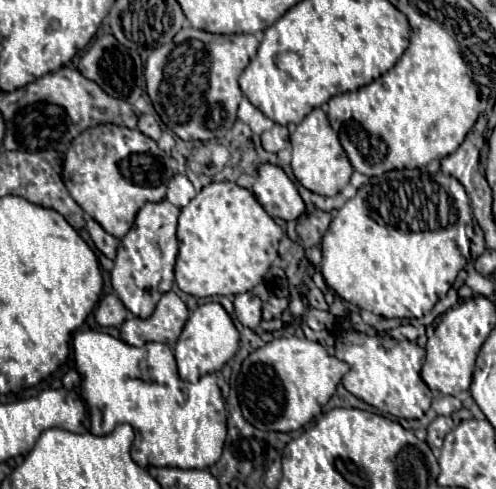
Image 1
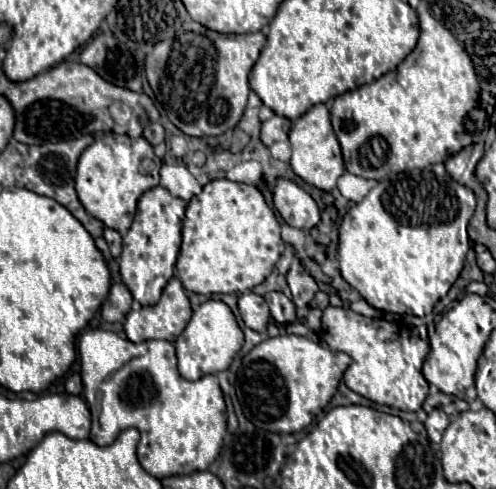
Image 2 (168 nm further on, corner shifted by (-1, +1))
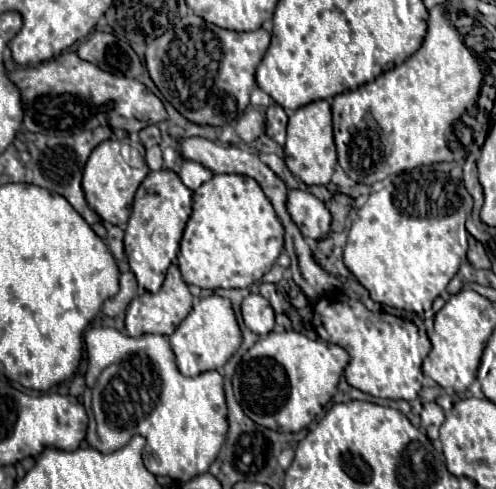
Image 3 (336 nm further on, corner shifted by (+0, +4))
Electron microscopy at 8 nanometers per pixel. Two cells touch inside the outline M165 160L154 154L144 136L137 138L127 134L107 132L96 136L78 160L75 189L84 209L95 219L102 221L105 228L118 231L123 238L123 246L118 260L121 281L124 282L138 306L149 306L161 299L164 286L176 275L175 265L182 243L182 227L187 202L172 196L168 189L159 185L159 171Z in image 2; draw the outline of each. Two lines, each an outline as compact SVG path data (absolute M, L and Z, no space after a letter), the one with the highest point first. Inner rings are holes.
M110 132L98 135L78 160L75 178L78 199L92 217L124 238L133 223L139 197L159 185L159 171L164 161L154 154L153 145L144 136L132 138Z
M162 185L145 191L138 199L137 211L130 230L123 238L118 260L121 281L138 306L158 303L164 286L176 275L175 265L182 243L186 207L186 200L172 196Z

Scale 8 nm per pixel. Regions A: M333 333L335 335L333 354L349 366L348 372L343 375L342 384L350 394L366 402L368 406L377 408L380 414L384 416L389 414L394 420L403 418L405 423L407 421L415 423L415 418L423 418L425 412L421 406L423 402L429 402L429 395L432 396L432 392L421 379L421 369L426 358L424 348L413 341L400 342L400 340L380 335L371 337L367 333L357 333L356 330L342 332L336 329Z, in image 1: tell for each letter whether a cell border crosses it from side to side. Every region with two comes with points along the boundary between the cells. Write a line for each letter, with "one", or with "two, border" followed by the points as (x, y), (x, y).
A: one

